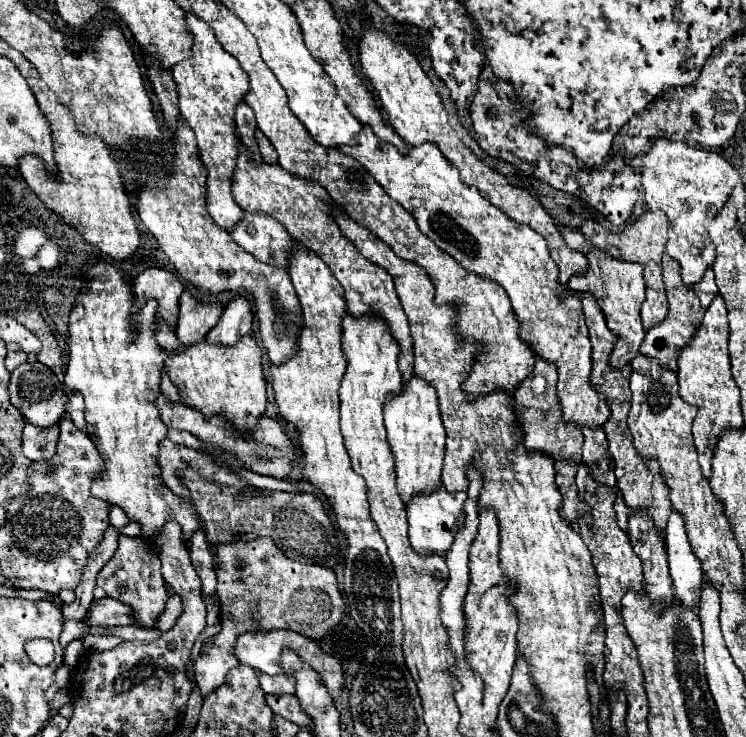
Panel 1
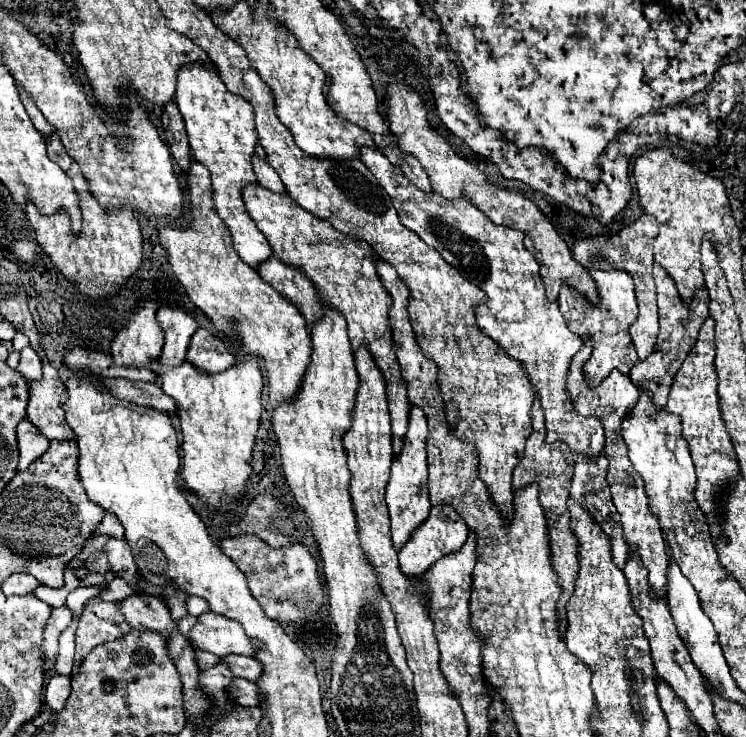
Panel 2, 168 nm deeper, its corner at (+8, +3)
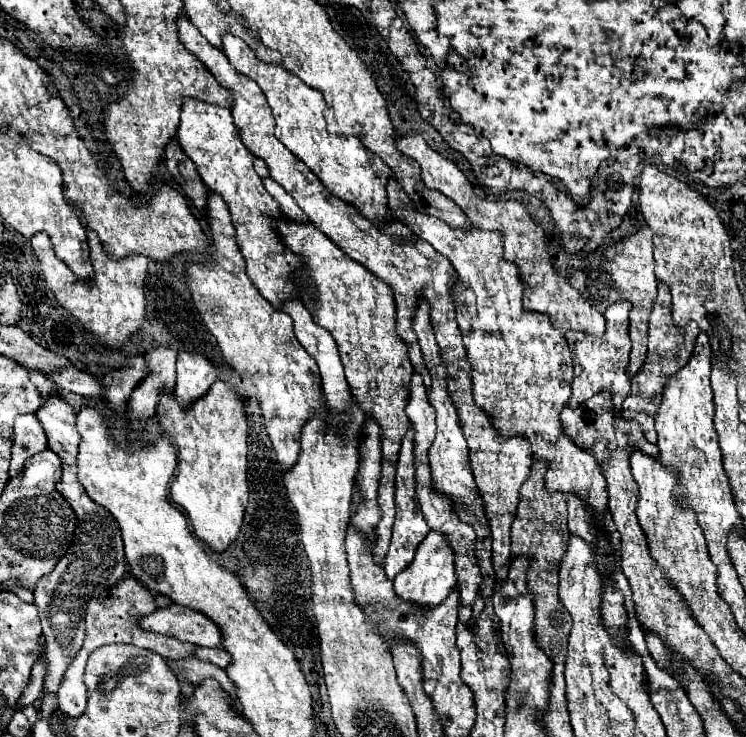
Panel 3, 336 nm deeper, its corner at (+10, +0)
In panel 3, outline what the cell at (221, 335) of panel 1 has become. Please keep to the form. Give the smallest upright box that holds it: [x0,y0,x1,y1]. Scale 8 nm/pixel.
[174,353,218,405]

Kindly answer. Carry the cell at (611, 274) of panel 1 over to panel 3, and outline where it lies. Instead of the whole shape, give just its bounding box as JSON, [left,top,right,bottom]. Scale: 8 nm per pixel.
[566,301,632,411]

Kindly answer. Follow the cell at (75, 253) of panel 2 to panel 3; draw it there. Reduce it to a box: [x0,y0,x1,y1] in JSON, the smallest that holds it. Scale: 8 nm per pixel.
[30,201,148,349]

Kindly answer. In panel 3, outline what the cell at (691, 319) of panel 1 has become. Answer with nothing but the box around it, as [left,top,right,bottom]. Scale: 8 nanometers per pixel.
[622,281,700,443]

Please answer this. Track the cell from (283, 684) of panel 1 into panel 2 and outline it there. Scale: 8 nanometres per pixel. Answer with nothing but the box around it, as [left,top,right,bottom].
[222,656,262,682]

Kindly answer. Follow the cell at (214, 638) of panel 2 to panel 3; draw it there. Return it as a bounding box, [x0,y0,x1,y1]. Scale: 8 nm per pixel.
[140,605,222,649]

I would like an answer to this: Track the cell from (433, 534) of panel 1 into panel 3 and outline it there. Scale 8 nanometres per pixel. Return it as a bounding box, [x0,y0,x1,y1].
[394,529,458,607]

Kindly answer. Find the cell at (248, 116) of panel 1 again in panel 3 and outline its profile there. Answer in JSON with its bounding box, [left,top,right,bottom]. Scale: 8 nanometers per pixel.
[264,177,310,221]

